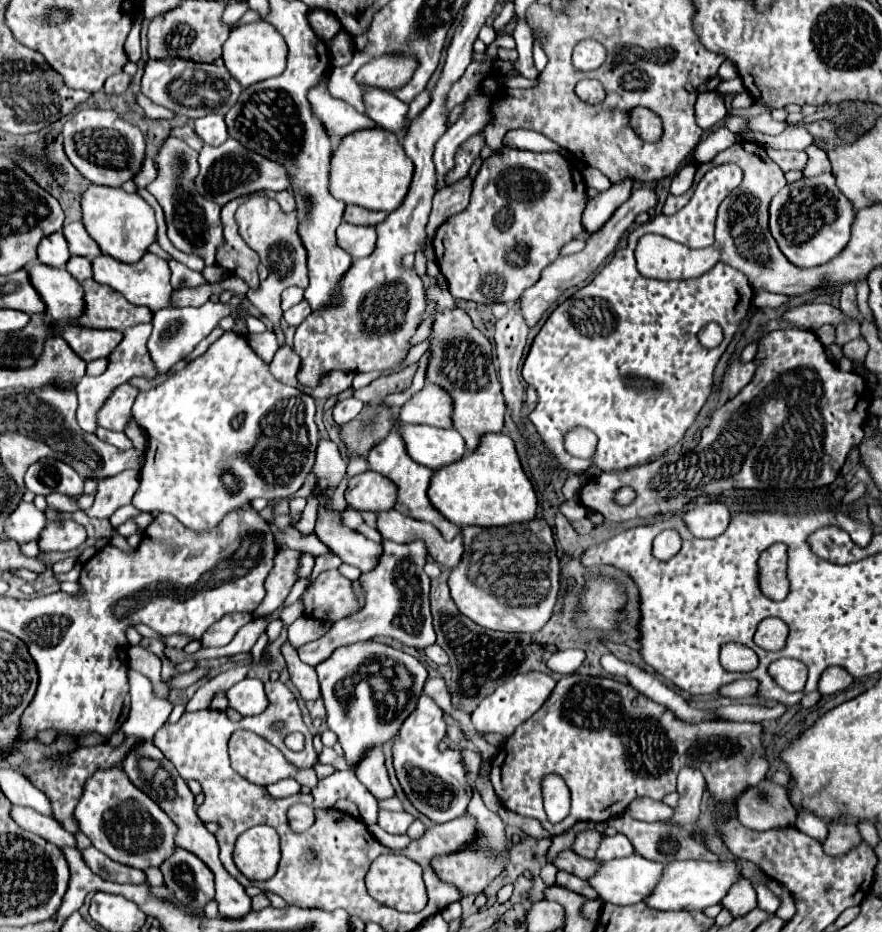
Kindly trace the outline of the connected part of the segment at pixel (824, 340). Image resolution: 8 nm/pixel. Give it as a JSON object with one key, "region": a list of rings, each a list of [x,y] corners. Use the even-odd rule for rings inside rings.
{"region":[[[823,325],[817,332],[817,337],[824,346],[828,346],[835,341],[835,327]]]}

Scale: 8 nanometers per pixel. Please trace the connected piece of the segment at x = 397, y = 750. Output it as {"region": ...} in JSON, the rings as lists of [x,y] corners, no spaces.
{"region":[[[421,696],[417,710],[405,720],[399,730],[397,742],[393,744],[393,766],[397,778],[413,802],[413,806],[435,824],[449,822],[467,812],[473,798],[473,788],[465,782],[465,766],[461,766],[461,752],[441,752],[438,743],[445,736],[445,720],[441,708],[429,698]]]}

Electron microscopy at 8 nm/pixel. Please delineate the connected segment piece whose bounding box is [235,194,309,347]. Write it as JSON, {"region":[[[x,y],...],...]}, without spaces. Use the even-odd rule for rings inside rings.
{"region":[[[257,194],[251,196],[249,200],[245,200],[235,214],[235,220],[239,224],[239,234],[241,238],[259,254],[261,264],[267,266],[269,276],[267,280],[261,282],[261,288],[257,292],[247,292],[247,298],[251,300],[251,304],[273,322],[273,331],[277,336],[279,347],[286,345],[285,336],[280,329],[281,308],[279,308],[279,296],[285,288],[289,286],[299,286],[299,288],[307,288],[309,280],[307,280],[307,254],[303,250],[303,244],[297,236],[297,218],[295,212],[283,212],[279,206],[273,204],[271,198]]]}

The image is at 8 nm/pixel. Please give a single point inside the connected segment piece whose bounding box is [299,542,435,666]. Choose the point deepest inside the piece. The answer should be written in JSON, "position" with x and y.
{"position":[397,590]}

